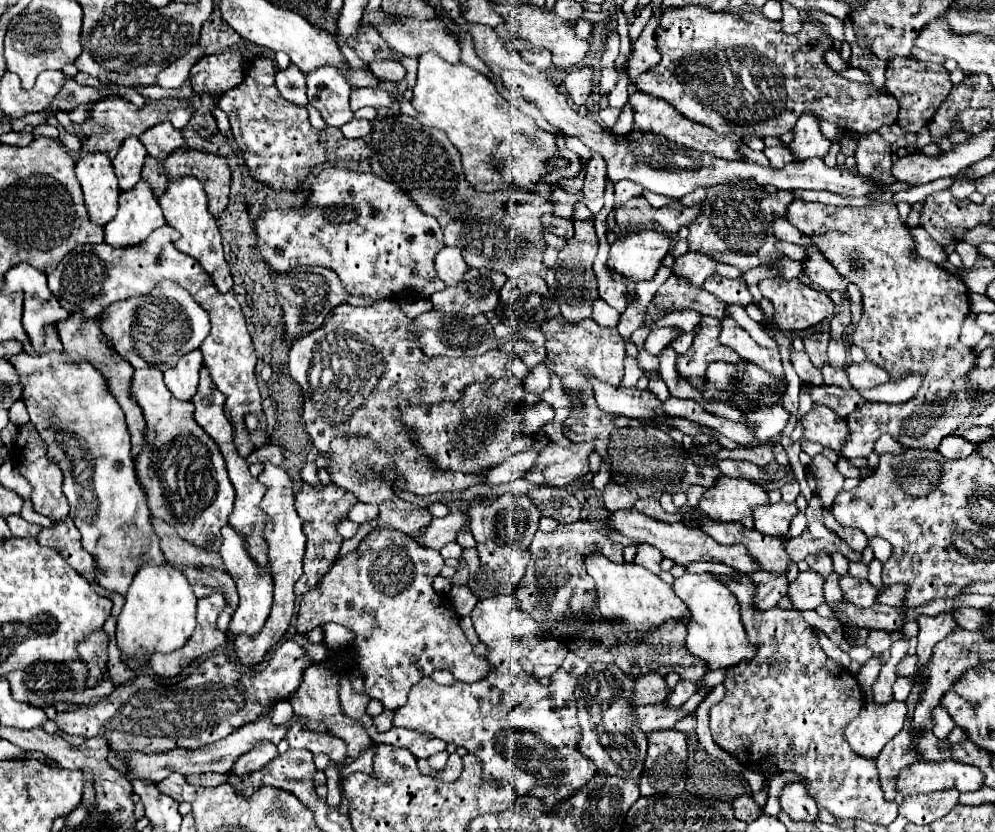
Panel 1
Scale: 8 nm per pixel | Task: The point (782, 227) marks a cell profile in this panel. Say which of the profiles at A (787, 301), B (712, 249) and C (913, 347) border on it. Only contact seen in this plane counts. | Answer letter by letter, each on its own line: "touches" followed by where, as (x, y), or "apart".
A: apart
B: touches (772, 227)
C: touches (802, 231)

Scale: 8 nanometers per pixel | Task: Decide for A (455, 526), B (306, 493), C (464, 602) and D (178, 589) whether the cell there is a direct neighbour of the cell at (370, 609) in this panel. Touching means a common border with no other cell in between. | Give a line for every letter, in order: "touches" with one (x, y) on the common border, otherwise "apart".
A: touches (424, 545)
B: touches (321, 578)
C: touches (451, 607)
D: apart

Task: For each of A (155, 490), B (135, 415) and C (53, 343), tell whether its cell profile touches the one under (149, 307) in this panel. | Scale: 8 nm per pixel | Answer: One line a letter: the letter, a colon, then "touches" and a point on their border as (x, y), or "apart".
A: touches (150, 368)
B: touches (113, 346)
C: apart

